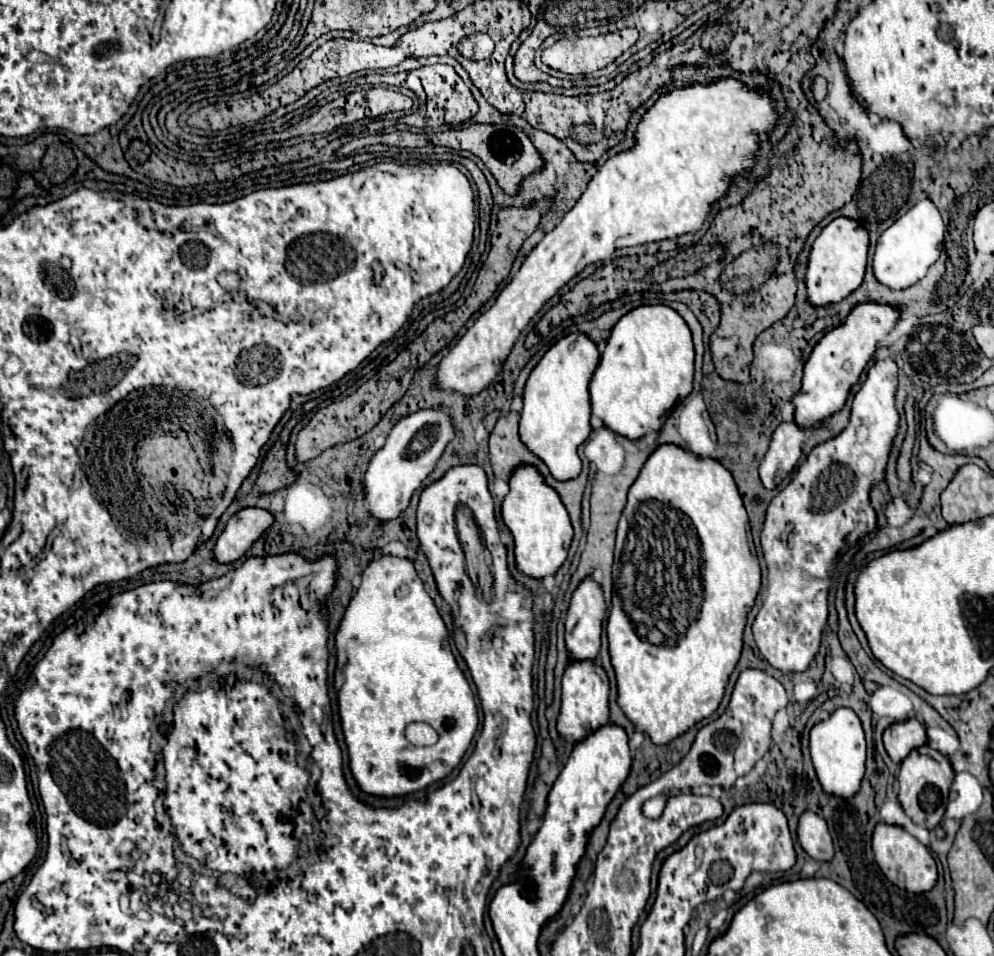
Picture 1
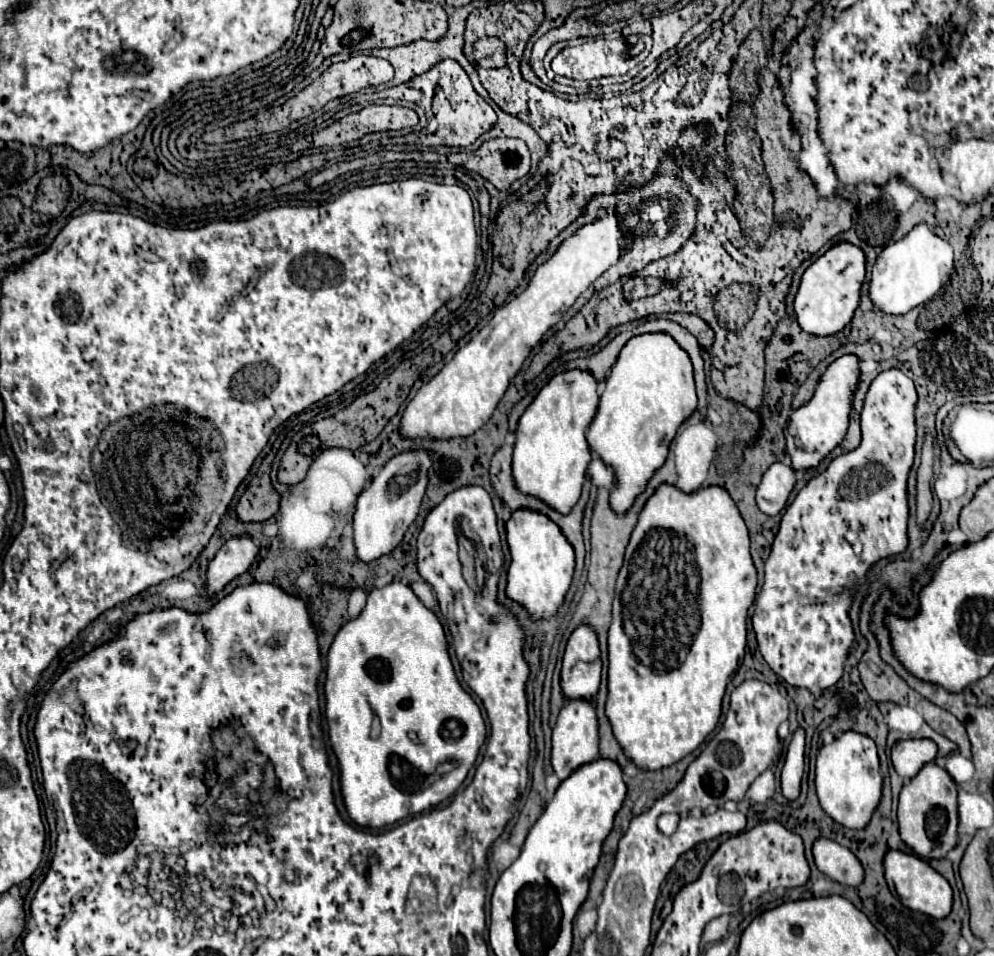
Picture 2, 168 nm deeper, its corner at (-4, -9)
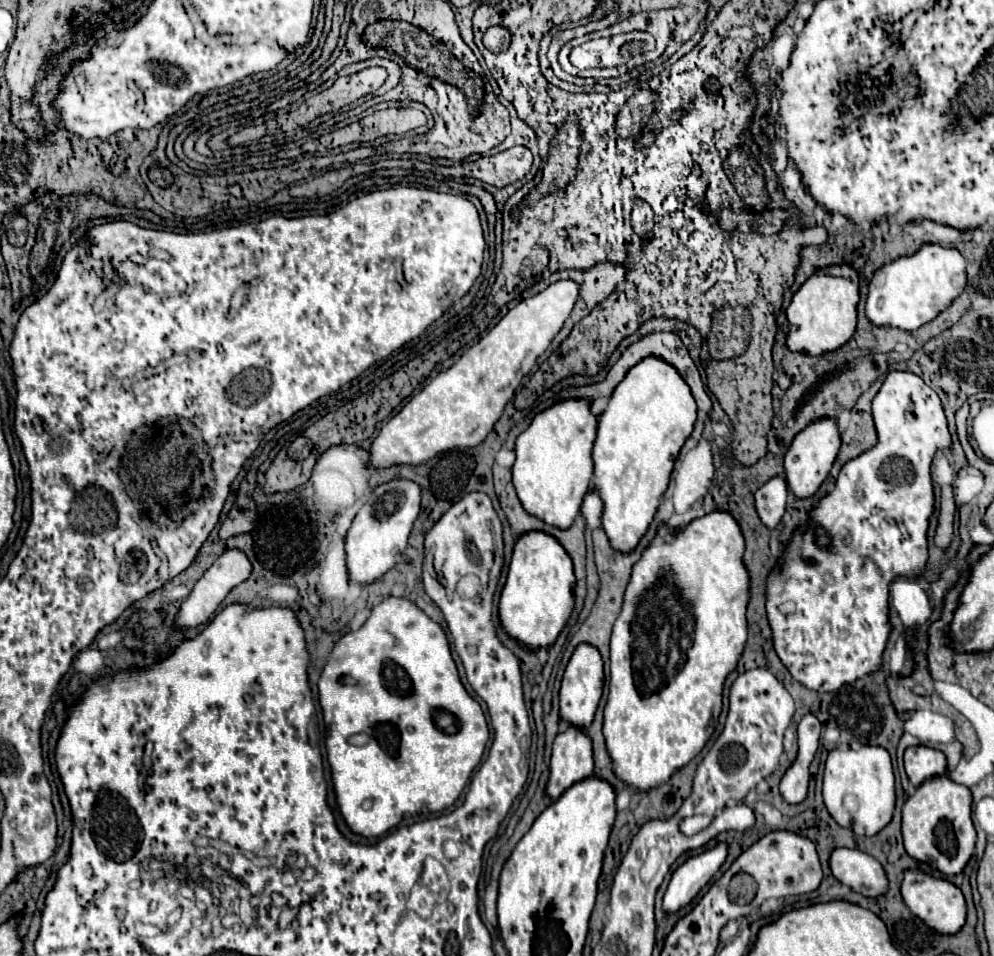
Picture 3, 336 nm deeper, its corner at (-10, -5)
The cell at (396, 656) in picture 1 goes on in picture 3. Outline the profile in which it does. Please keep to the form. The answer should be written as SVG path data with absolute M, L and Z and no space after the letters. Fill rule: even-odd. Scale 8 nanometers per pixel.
M384 598L372 608L364 626L344 634L322 670L318 690L328 726L326 752L336 800L346 824L356 834L378 838L404 814L418 816L452 806L482 760L490 736L484 712L460 682L446 632L410 598ZM360 732L370 734L372 740L366 746L348 744L348 738Z

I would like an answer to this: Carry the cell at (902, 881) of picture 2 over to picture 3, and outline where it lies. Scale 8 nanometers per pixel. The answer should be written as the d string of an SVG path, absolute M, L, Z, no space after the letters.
M908 868L908 870L904 870L904 880L902 880L900 892L902 892L906 906L912 910L912 914L922 918L936 932L956 934L962 928L962 924L966 922L966 902L964 902L962 890L948 880L934 878L922 870Z

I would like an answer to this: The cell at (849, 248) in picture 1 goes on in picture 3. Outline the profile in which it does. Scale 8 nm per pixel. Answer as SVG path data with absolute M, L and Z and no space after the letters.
M834 264L818 268L800 286L800 290L792 298L792 304L786 310L788 322L792 324L786 340L788 348L818 356L846 344L856 330L856 306L860 300L858 282L860 274L852 264Z

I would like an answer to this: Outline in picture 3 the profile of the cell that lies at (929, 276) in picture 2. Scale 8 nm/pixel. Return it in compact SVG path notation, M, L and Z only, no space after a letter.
M926 242L918 252L900 256L874 272L866 300L866 316L876 326L916 330L938 316L966 286L966 262L956 248Z

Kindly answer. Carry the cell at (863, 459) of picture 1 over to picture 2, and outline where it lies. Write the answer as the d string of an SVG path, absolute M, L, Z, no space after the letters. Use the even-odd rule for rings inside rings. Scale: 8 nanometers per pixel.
M886 370L886 372L880 372L878 378L870 384L870 390L866 394L866 400L864 400L864 410L862 410L862 442L856 450L848 452L848 454L842 454L838 458L834 458L828 466L826 472L822 472L820 476L812 478L808 482L806 488L802 488L798 492L798 496L794 498L794 502L788 506L786 514L782 516L782 522L780 522L780 530L778 530L778 536L772 544L772 552L764 564L764 584L762 584L762 592L758 594L756 598L756 610L754 610L754 616L752 616L752 622L754 622L754 632L756 632L756 638L758 638L758 648L764 656L764 660L768 662L768 666L780 676L784 678L788 684L792 686L800 686L800 688L812 688L812 686L818 686L818 688L830 688L834 686L842 674L844 674L844 662L848 658L848 652L852 648L852 644L856 642L856 634L854 634L854 626L852 626L852 620L850 620L850 606L852 606L852 596L854 596L854 590L858 584L862 584L866 580L866 574L868 570L880 562L882 558L890 558L890 556L898 556L906 550L908 546L908 534L906 534L906 526L908 526L908 514L910 514L910 508L908 508L908 496L906 496L906 486L908 486L908 474L910 474L910 468L914 464L914 444L916 444L916 416L914 416L914 410L916 410L916 402L918 402L918 394L916 394L916 388L914 388L914 382L902 374L900 370ZM848 530L854 530L858 532L858 542L860 542L860 548L854 548L848 540L846 540L846 532Z

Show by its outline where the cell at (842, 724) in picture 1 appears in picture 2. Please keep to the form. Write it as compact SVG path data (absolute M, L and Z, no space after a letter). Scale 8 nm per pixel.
M846 732L836 742L824 746L816 760L816 794L822 810L834 822L852 830L866 828L882 798L880 760L874 740L858 732Z

